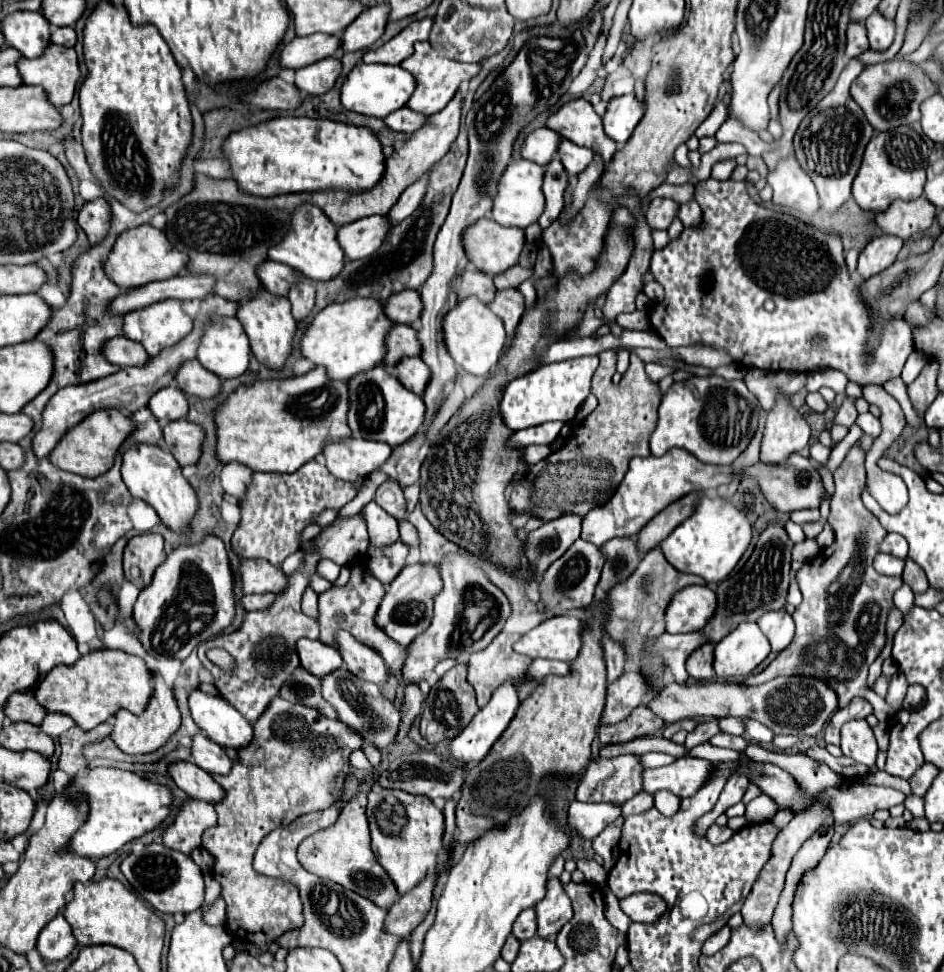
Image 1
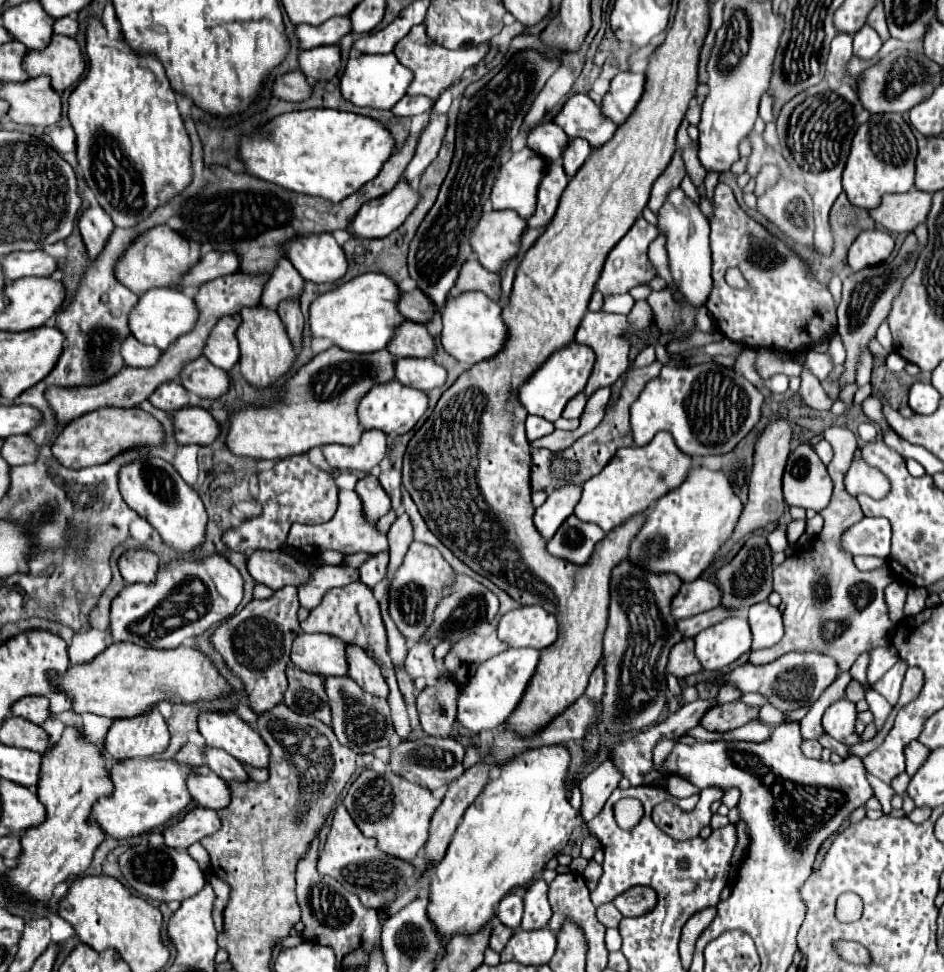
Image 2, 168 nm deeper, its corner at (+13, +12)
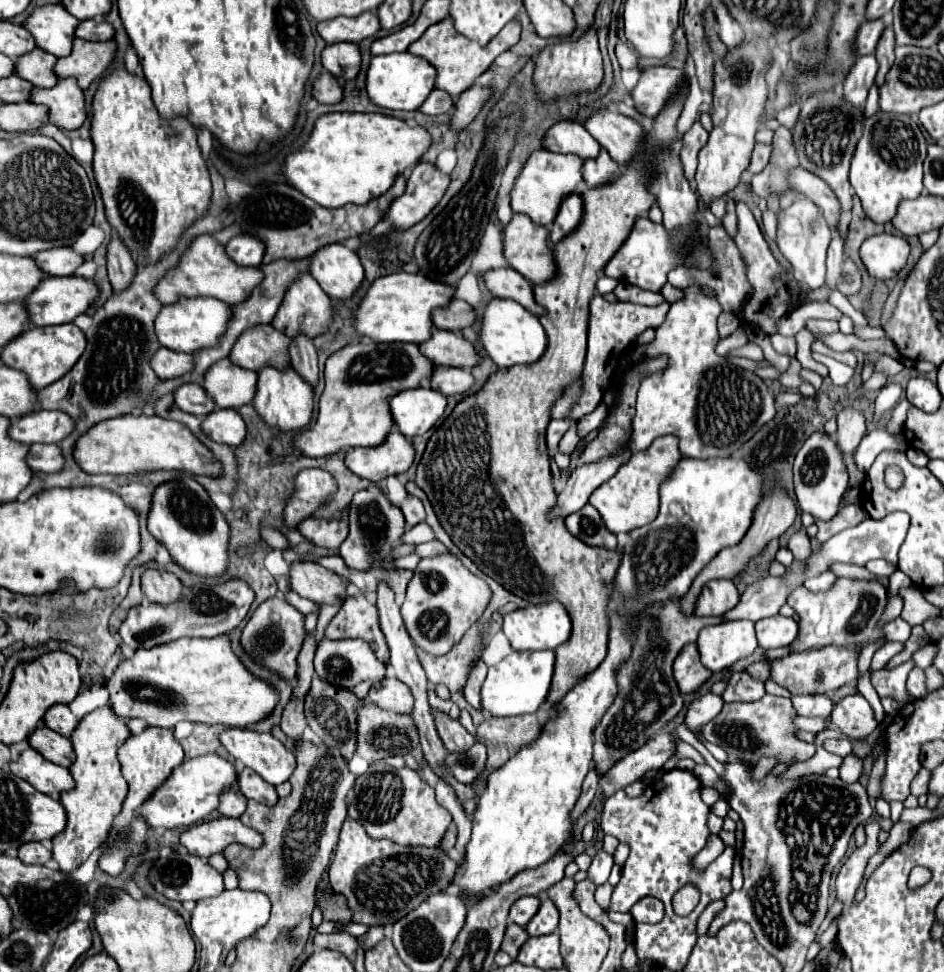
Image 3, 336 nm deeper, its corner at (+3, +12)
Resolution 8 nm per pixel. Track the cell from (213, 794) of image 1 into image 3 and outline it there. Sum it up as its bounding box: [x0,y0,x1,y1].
[218,785,246,817]

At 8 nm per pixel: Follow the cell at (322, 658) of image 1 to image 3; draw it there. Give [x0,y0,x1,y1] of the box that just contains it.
[314,639,386,699]

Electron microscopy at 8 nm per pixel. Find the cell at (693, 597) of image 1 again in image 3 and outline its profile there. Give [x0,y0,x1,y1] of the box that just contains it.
[694,579,740,617]

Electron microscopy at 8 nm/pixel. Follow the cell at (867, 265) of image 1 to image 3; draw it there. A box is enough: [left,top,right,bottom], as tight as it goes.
[860,235,910,279]

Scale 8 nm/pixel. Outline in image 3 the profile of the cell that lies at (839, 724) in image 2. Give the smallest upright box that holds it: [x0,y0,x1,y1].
[832,693,878,739]

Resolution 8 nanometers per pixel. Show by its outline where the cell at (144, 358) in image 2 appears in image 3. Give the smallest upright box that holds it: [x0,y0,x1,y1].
[150,347,192,379]

